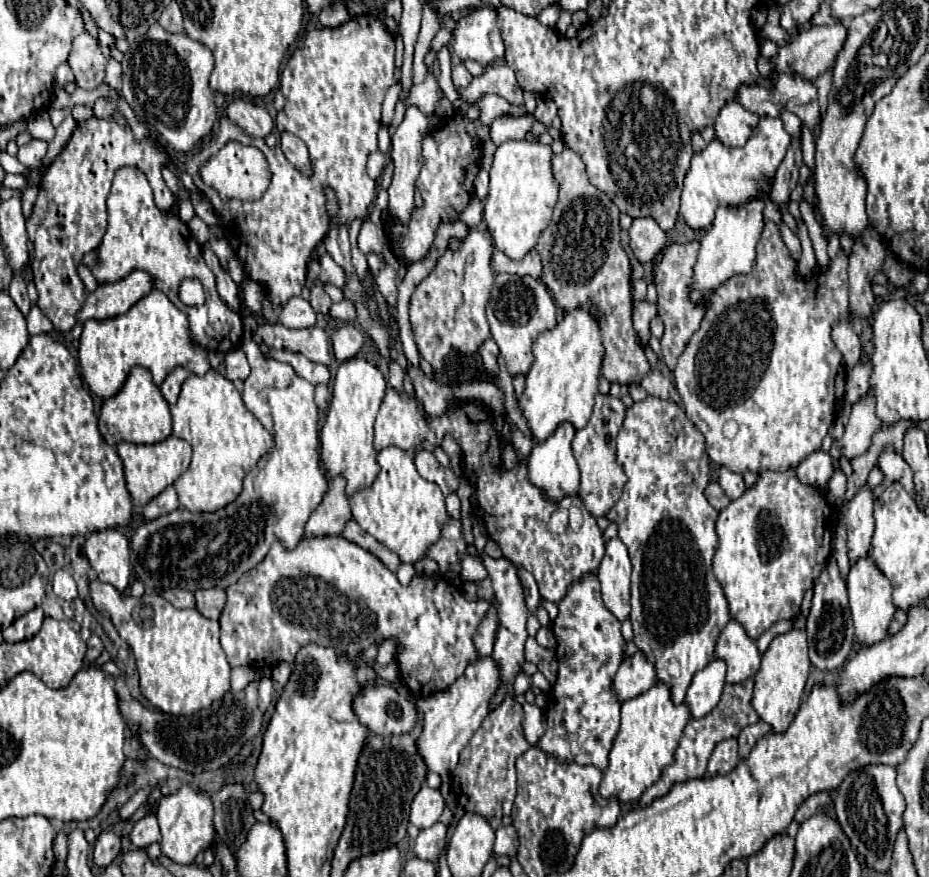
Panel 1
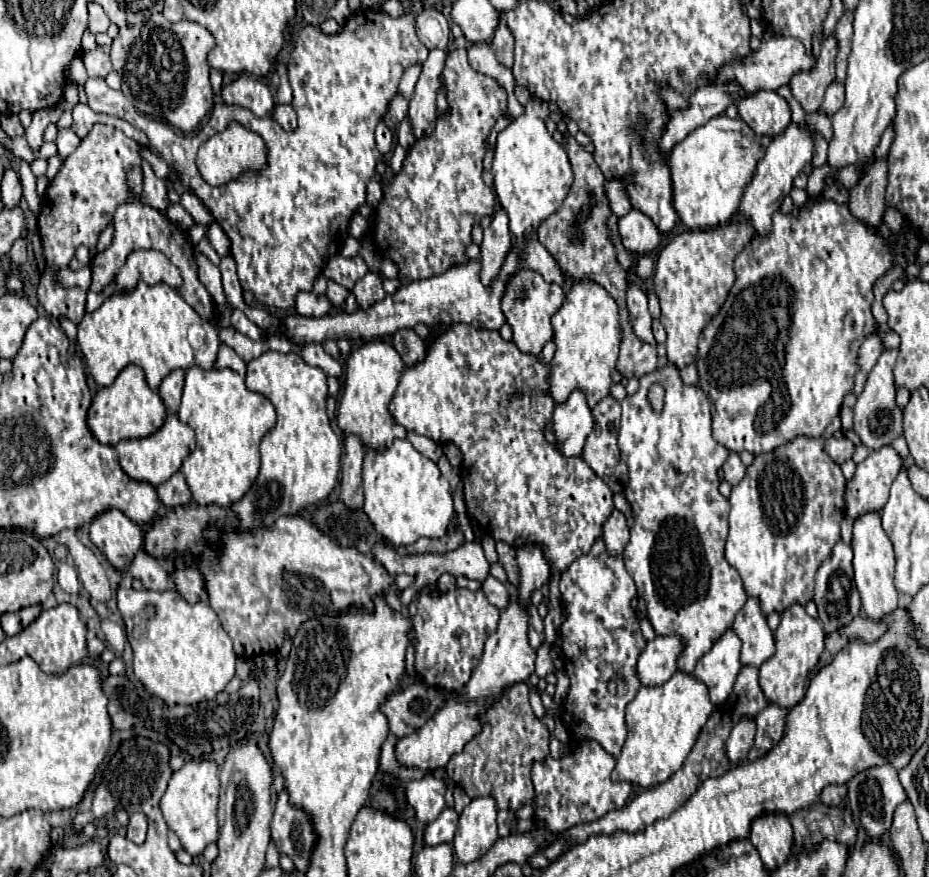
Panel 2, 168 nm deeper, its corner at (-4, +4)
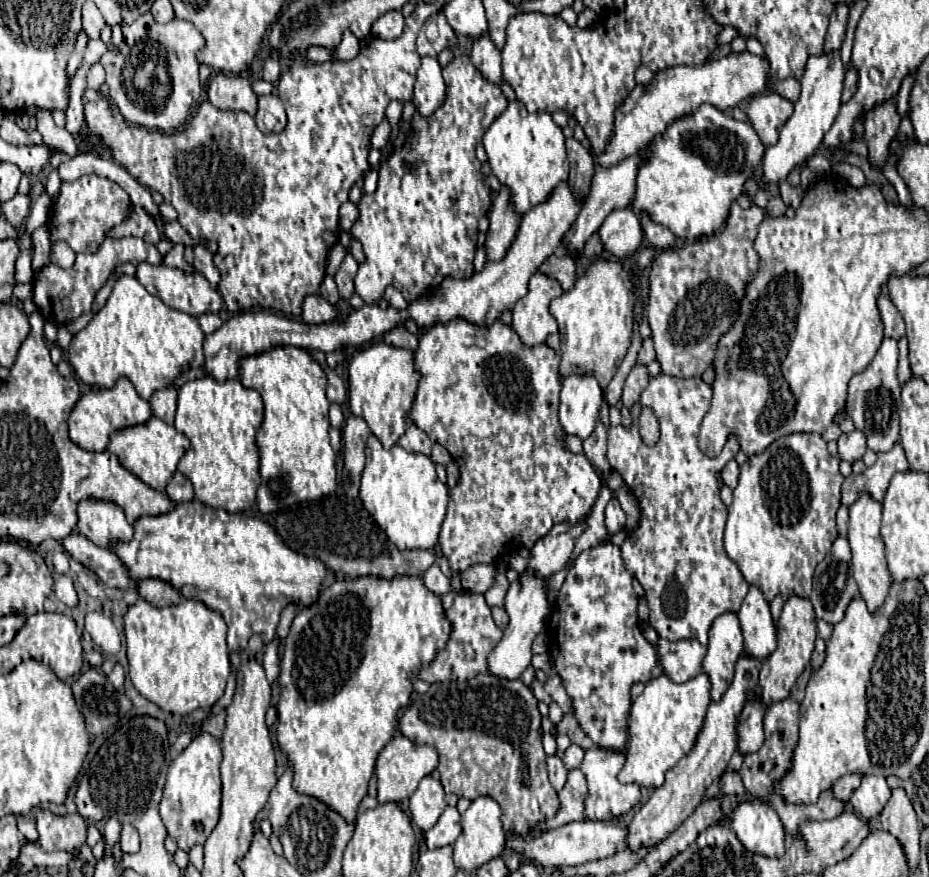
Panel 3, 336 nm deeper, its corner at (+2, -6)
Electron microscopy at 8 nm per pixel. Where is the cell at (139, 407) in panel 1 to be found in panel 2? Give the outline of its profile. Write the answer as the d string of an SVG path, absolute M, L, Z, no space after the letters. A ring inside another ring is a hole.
M127 365L113 385L101 389L89 409L89 427L97 441L105 445L117 445L123 439L143 439L157 433L167 417L167 407L159 393L147 385L145 373L137 365Z

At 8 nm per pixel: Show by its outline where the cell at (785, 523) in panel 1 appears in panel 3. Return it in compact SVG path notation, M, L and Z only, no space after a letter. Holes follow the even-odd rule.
M791 433L779 437L765 451L749 457L741 465L739 485L733 491L733 503L725 525L725 551L739 565L745 581L763 589L767 601L775 595L787 599L791 593L799 593L801 597L811 593L815 567L837 539L835 513L841 505L841 483L843 475L839 473L839 459L829 455L827 443L817 433Z

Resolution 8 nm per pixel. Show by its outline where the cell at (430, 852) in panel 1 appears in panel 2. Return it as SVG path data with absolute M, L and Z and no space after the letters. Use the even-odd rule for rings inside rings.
M447 807L433 823L427 825L425 843L431 847L441 845L441 843L451 843L455 829L457 829L457 819L459 819L459 815L455 813L455 809Z

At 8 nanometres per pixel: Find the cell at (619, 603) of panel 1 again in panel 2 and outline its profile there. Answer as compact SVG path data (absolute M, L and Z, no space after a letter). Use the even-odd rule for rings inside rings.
M613 511L611 517L605 523L603 531L603 541L607 547L607 553L611 557L621 557L625 545L629 543L629 527L625 521L625 515L619 511Z

